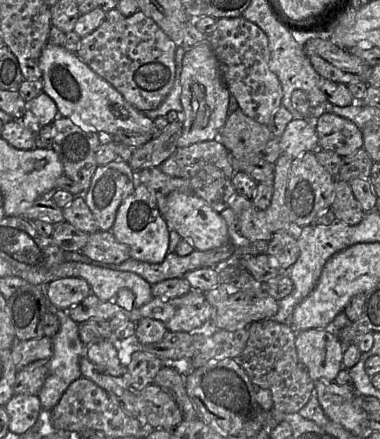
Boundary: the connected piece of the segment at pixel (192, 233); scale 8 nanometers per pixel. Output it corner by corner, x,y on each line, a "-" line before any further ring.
171,192
167,197
162,215
170,231
176,231
195,250
208,251
232,243
231,235
220,213
193,192

